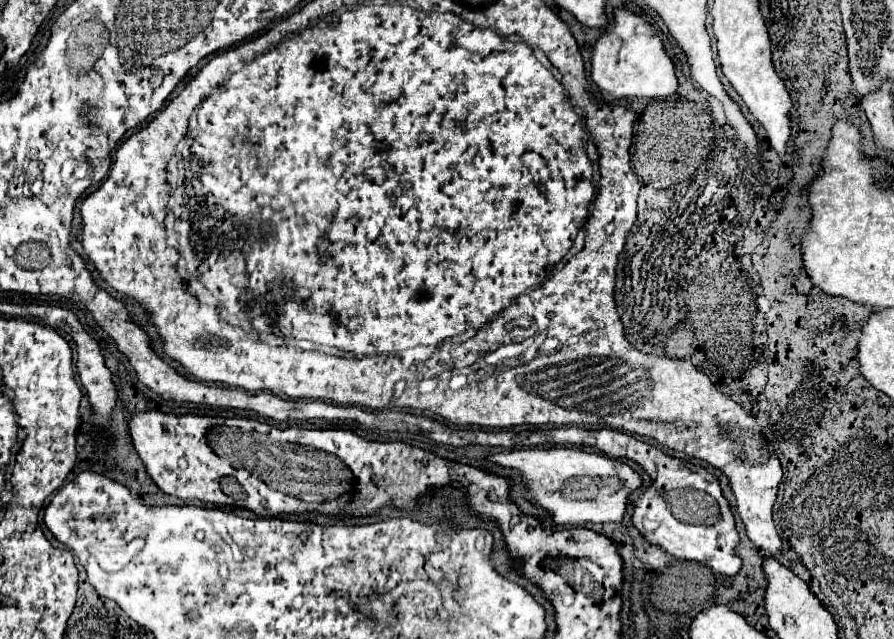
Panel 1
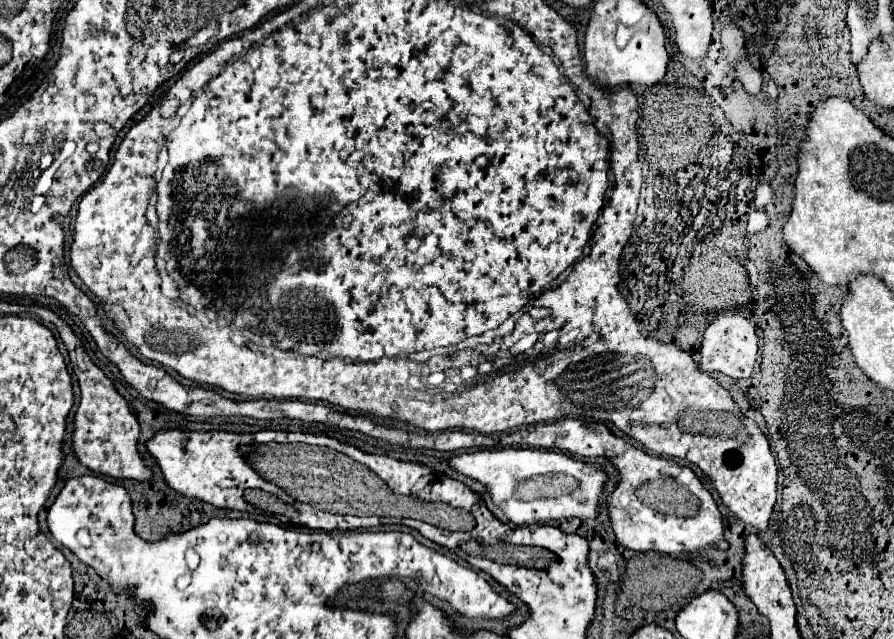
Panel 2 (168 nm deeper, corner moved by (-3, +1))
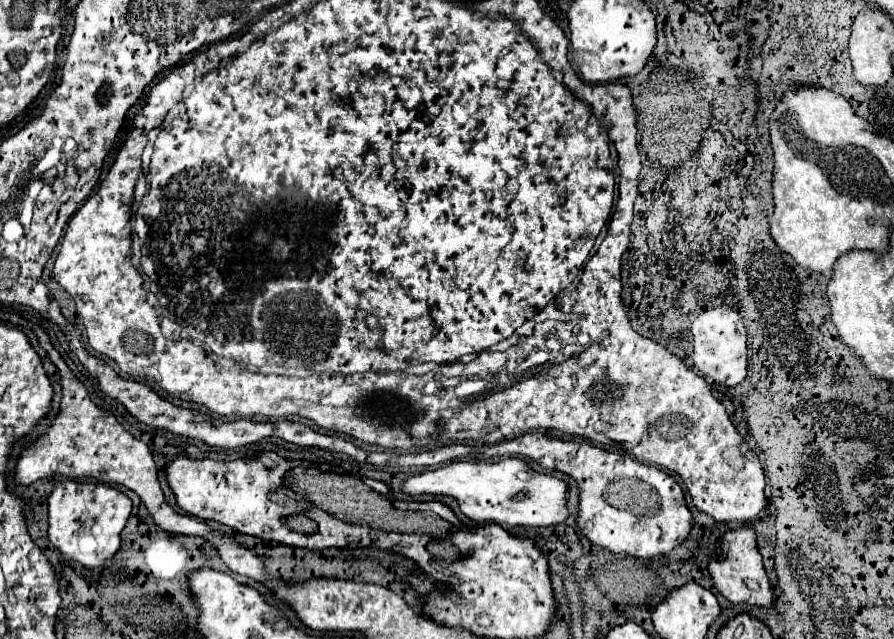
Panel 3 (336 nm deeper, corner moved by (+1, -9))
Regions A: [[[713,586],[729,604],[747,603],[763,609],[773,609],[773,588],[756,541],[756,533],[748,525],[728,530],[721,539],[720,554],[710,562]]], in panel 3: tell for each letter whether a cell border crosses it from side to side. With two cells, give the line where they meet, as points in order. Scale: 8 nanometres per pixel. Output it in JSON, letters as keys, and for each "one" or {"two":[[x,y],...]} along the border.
{"A":"one"}

